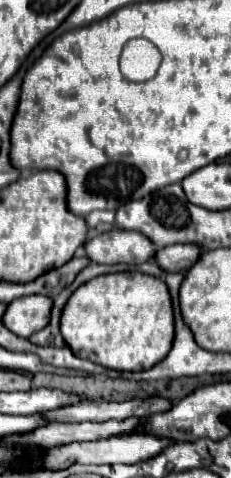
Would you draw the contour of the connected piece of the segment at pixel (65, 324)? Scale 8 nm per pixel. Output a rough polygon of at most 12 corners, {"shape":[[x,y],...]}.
{"shape":[[141,272],[97,276],[61,312],[77,358],[145,370],[173,344],[171,296]]}

